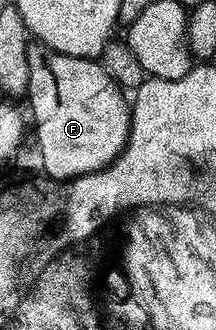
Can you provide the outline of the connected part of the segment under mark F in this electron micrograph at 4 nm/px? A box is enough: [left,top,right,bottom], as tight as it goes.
[28,42,131,179]

